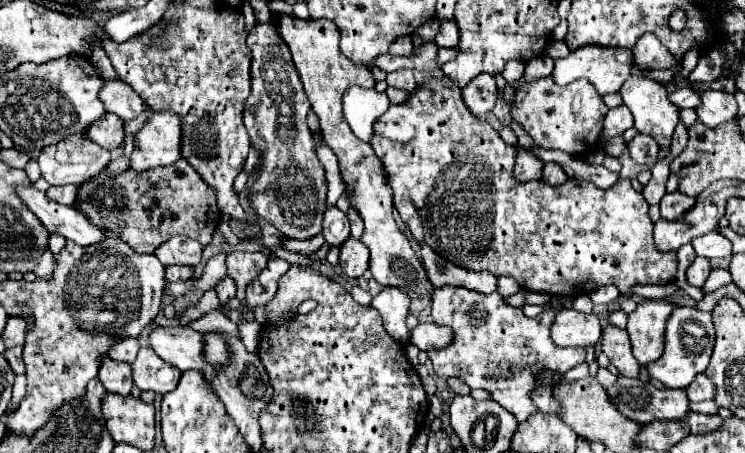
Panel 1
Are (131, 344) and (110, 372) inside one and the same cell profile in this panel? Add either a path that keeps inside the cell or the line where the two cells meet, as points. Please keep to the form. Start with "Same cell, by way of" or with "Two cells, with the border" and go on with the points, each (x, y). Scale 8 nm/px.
Two cells, with the border (108, 356), (110, 357), (110, 360), (120, 361), (120, 364), (129, 364), (131, 366)

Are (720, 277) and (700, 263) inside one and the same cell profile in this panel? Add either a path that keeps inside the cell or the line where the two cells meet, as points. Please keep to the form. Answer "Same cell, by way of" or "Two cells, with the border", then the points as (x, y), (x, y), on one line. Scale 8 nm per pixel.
Two cells, with the border (701, 288), (703, 286), (703, 283), (705, 283), (705, 281), (707, 280), (707, 277), (710, 275), (712, 269)

